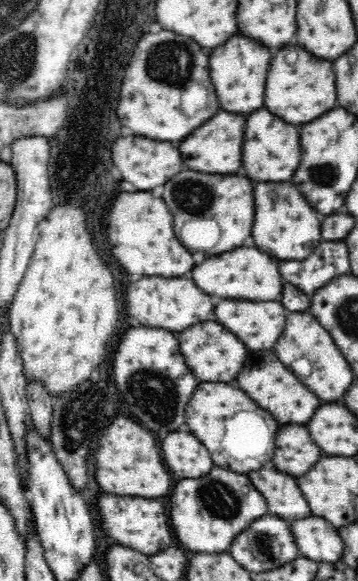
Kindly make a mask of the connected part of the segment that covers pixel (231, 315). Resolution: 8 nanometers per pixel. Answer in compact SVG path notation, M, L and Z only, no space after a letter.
M221 301L217 307L215 307L215 313L217 313L217 319L231 331L237 333L237 337L241 341L245 341L245 345L249 349L273 349L275 343L279 341L283 329L285 329L285 321L287 321L287 315L289 311L277 303L277 301Z

